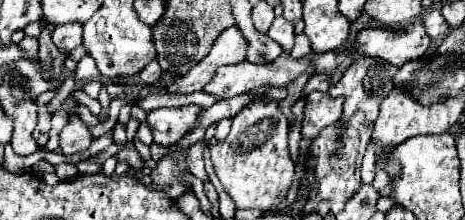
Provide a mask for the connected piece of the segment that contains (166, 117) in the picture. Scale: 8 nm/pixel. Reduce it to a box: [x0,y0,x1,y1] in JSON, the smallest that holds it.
[147,105,201,145]

